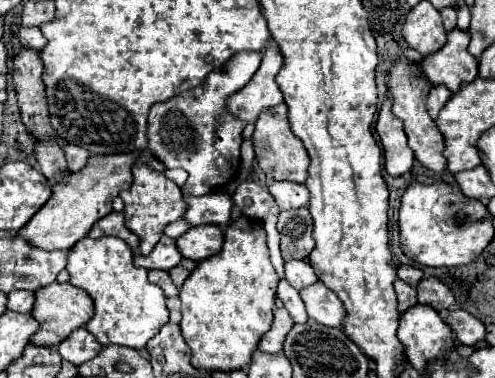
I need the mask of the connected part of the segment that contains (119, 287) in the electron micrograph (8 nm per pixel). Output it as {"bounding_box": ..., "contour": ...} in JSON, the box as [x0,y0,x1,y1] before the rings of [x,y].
{"bounding_box":[66,238,170,350],"contour":[[[82,238],[78,240],[78,244],[74,244],[74,248],[70,250],[68,256],[68,266],[66,270],[70,272],[70,284],[74,284],[76,288],[82,288],[90,294],[90,298],[94,300],[94,316],[90,318],[90,322],[84,326],[102,346],[108,344],[122,344],[134,350],[142,350],[146,348],[146,342],[158,334],[158,330],[170,320],[170,312],[166,308],[166,296],[164,292],[156,286],[148,282],[148,272],[140,270],[132,264],[134,254],[130,250],[130,246],[126,246],[126,242],[122,242],[120,238],[100,238],[100,240],[92,240],[92,238]]]}

